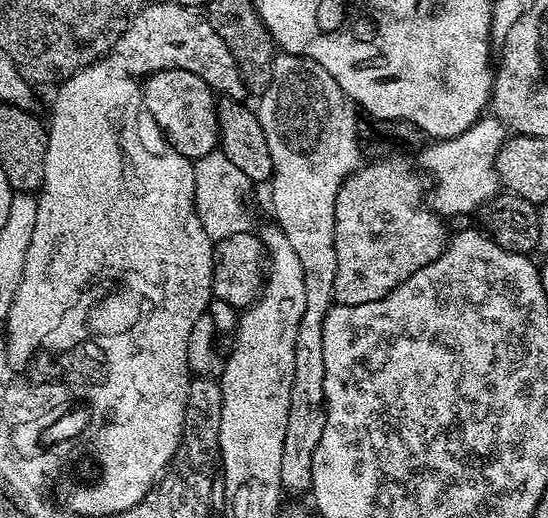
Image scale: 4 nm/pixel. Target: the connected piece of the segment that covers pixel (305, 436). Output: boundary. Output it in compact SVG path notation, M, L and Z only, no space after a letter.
M278 53L274 56L274 64L272 65L272 81L266 86L266 90L261 92L259 103L256 103L256 114L260 125L264 129L264 137L268 137L268 153L272 157L272 165L274 166L274 174L269 180L270 187L270 207L274 210L273 222L281 227L284 237L288 237L288 241L292 245L292 249L296 249L296 254L300 257L300 269L304 269L304 317L300 321L300 325L296 329L296 369L292 369L292 397L288 405L288 429L284 429L284 453L280 457L280 481L282 482L283 492L298 497L303 493L309 492L310 482L312 481L312 457L316 453L316 445L320 445L320 437L324 433L324 421L326 420L324 397L324 317L328 317L331 307L335 306L334 286L336 285L336 245L334 244L334 226L336 225L336 193L340 189L340 185L351 173L357 171L360 166L360 152L358 150L358 120L359 116L354 115L356 112L355 104L351 103L350 98L344 93L344 89L340 89L340 85L336 85L336 81L332 77L332 73L328 73L328 69L324 69L324 65L316 65L316 61L305 59L299 55L288 55Z

